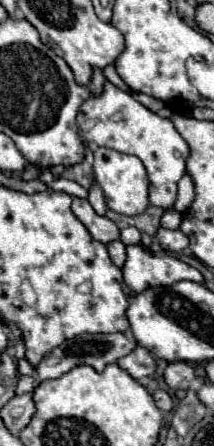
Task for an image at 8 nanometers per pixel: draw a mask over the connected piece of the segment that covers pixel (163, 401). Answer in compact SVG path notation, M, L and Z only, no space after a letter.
M162 390L154 392L154 402L156 402L160 412L170 412L172 410L172 398L166 392L162 392Z

